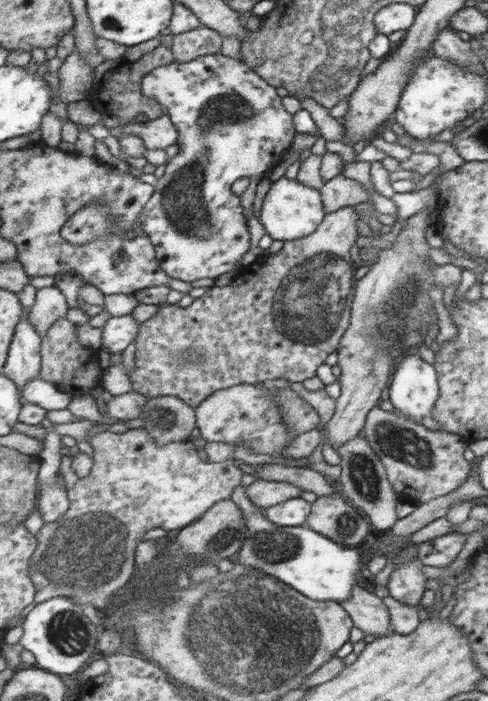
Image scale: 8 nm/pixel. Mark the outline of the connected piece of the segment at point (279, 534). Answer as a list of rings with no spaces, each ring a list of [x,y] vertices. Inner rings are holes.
[[[239,486],[233,492],[232,499],[243,510],[247,520],[247,531],[243,546],[239,550],[238,561],[245,567],[252,567],[293,586],[306,597],[318,601],[349,600],[352,596],[355,572],[359,564],[359,556],[353,547],[343,548],[333,539],[311,529],[309,526],[283,526],[271,521],[265,509],[257,506],[247,496],[246,487]]]

